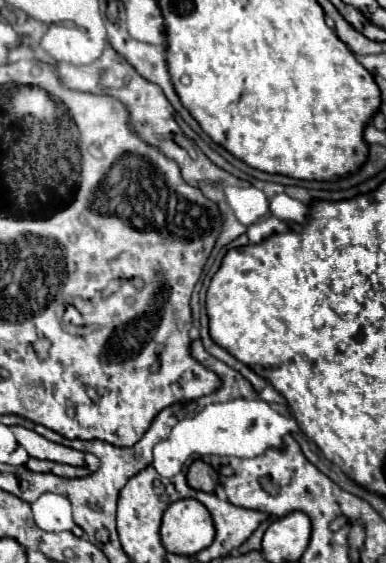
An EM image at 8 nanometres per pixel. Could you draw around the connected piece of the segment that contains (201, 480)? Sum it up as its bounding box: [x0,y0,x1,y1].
[187,461,219,491]

